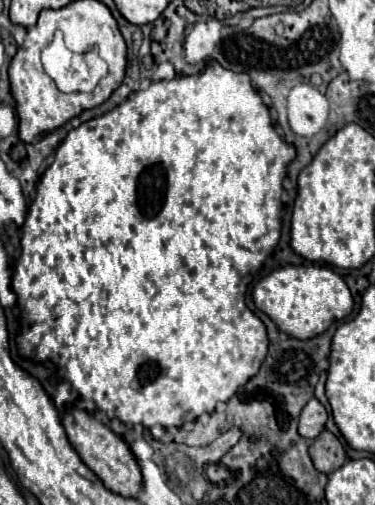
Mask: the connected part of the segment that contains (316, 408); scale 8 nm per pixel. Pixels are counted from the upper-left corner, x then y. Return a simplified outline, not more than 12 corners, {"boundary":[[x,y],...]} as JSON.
{"boundary":[[313,397],[299,417],[299,435],[307,441],[321,433],[327,411]]}

